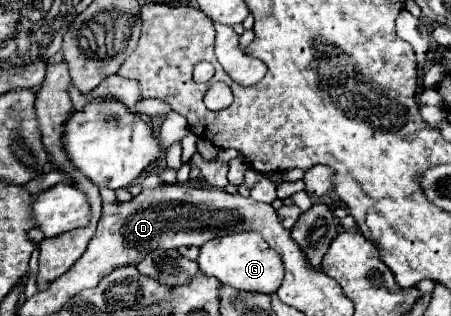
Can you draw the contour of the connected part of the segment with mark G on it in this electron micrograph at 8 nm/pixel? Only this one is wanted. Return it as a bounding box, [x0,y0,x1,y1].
[196,232,284,294]

